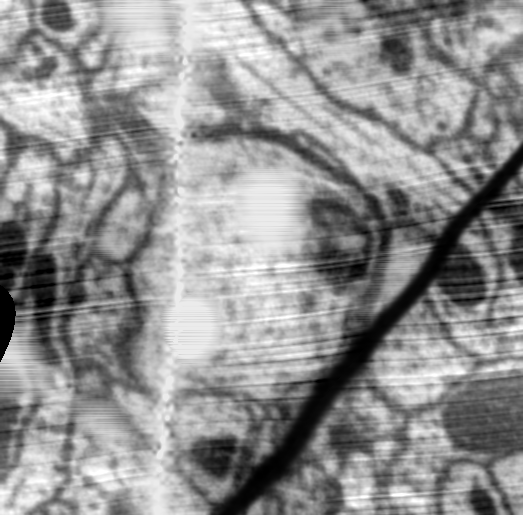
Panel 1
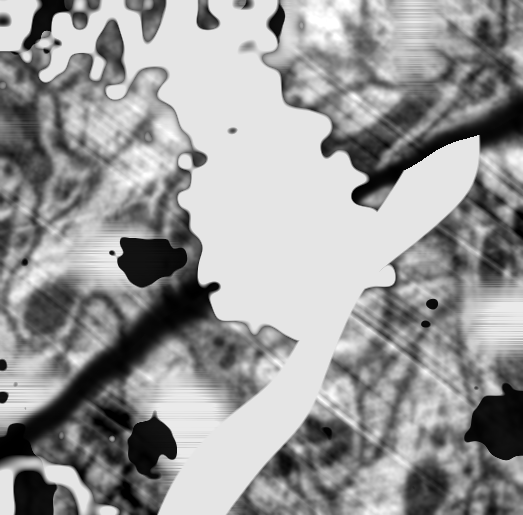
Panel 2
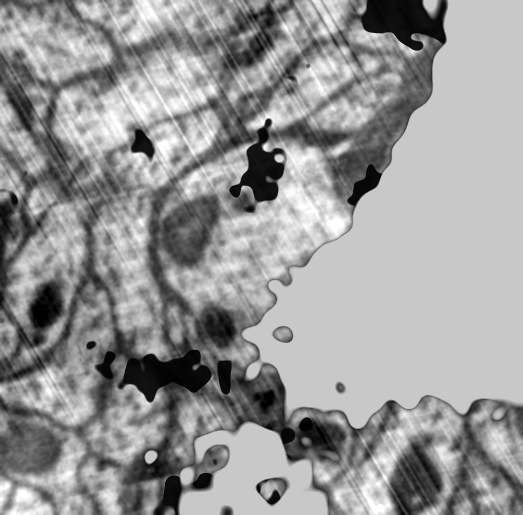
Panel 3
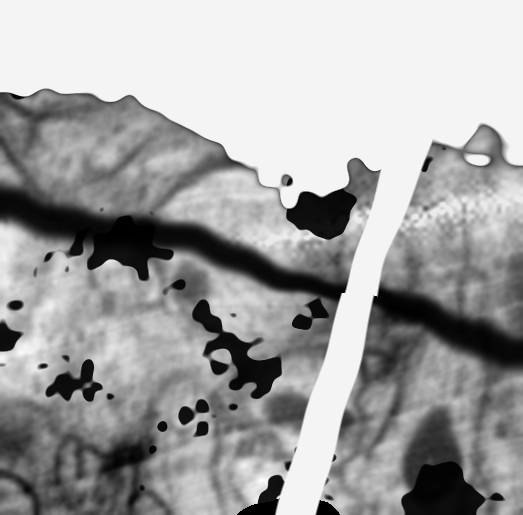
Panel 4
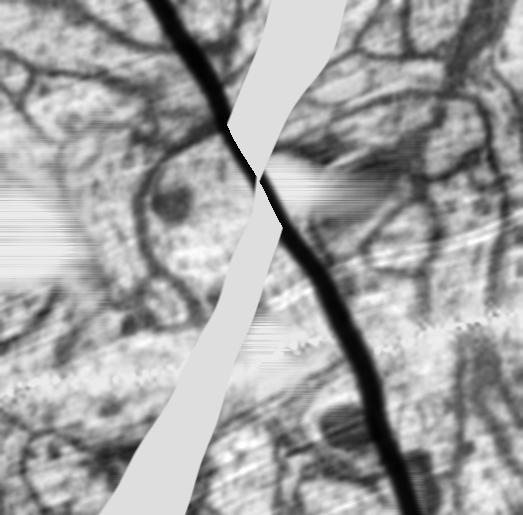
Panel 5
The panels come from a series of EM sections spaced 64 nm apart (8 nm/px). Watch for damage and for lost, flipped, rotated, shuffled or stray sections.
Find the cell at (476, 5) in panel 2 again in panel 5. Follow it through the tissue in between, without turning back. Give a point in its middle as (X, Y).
(435, 12)

